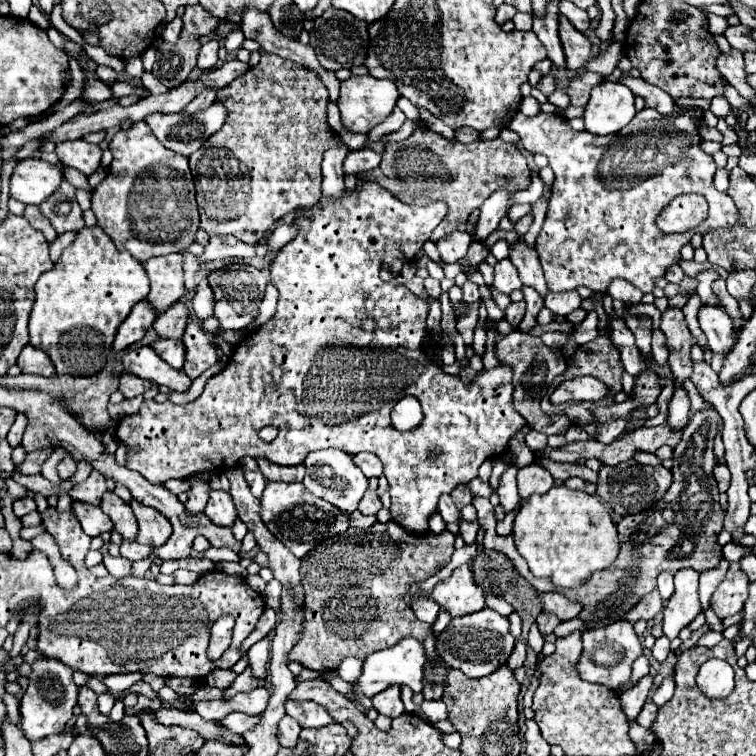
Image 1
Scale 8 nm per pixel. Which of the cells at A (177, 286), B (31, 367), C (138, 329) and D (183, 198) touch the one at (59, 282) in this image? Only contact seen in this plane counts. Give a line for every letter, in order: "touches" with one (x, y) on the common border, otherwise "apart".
A: touches (149, 281)
B: touches (47, 354)
C: touches (123, 322)
D: touches (116, 246)

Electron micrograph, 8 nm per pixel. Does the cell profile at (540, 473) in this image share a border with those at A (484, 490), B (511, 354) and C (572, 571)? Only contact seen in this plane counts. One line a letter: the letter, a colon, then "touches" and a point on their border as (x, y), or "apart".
A: apart
B: apart
C: touches (538, 493)

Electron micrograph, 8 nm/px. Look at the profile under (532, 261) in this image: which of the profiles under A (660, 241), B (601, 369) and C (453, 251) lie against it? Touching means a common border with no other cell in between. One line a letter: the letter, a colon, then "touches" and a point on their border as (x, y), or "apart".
A: touches (542, 269)
B: apart
C: apart

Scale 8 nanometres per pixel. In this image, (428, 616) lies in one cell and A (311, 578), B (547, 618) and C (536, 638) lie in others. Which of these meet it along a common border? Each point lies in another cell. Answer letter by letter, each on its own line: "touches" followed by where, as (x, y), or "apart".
A: touches (418, 618)
B: apart
C: apart

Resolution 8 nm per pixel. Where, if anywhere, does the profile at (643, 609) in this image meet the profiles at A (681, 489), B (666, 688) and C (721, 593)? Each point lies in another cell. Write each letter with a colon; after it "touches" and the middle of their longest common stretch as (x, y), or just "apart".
A: touches (638, 601)
B: apart
C: apart

